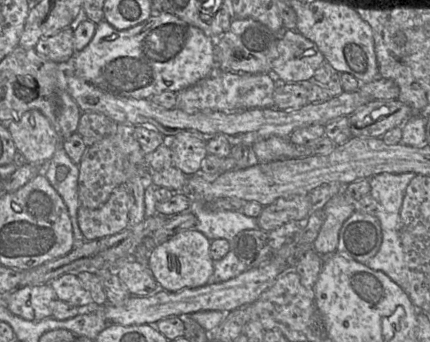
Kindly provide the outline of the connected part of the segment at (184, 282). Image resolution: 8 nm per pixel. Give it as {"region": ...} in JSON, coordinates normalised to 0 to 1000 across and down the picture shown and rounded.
{"region":[[[449,667],[409,681],[365,716],[349,740],[344,787],[372,845],[419,851],[484,830],[495,798],[495,760],[486,743],[488,708],[474,684]]]}

